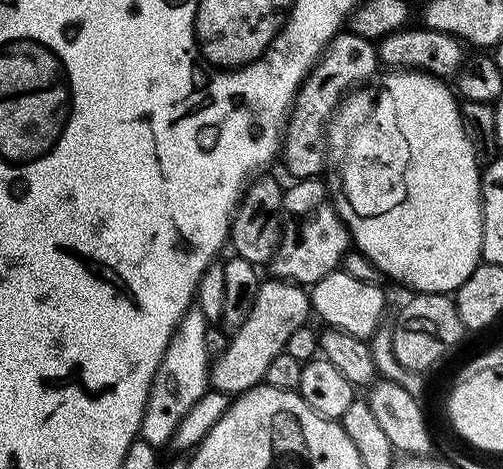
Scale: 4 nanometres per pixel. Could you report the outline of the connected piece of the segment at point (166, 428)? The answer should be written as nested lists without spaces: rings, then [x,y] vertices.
[[[198,306],[189,308],[156,369],[140,424],[141,440],[152,448],[160,449],[171,440],[186,412],[209,390],[210,356],[208,357],[206,349],[206,328],[209,328],[209,325],[210,322]]]

